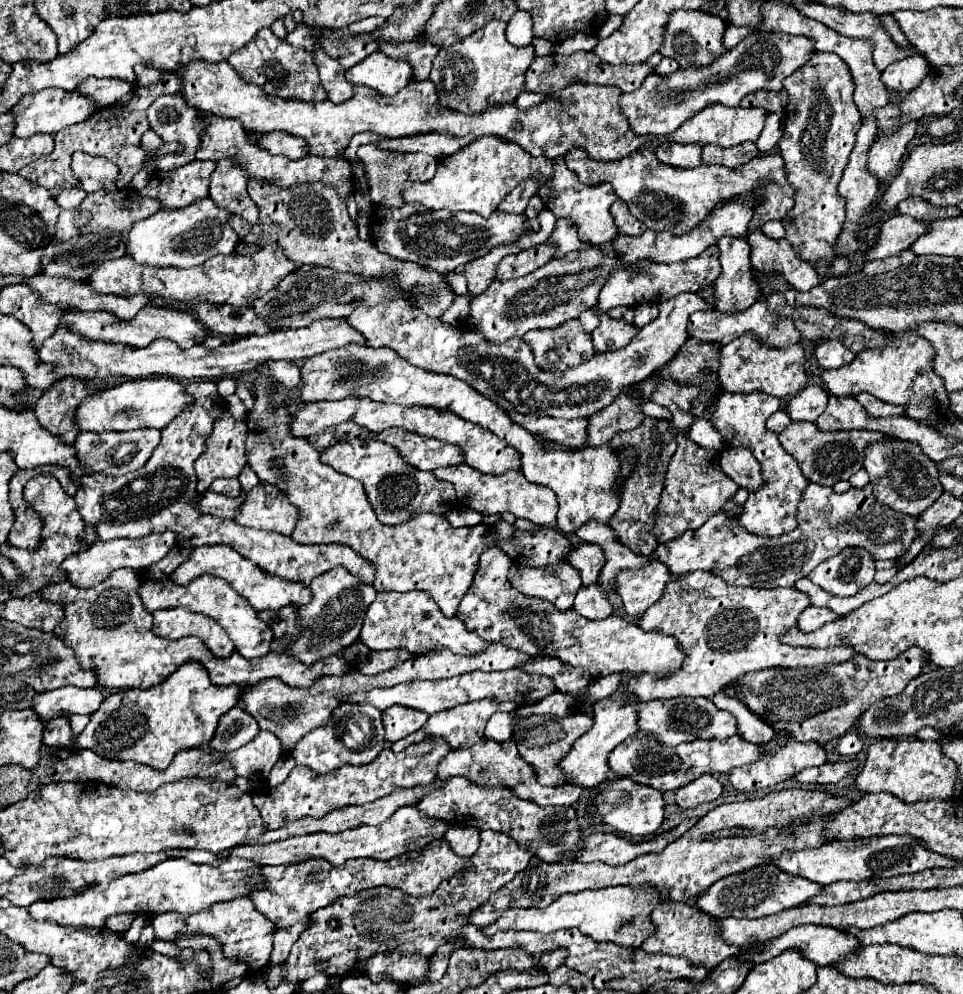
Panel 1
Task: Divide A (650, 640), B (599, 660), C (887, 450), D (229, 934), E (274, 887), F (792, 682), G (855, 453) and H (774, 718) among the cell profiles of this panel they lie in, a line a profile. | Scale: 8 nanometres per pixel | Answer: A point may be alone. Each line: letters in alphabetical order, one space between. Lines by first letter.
A B
C
D
E
F H
G

